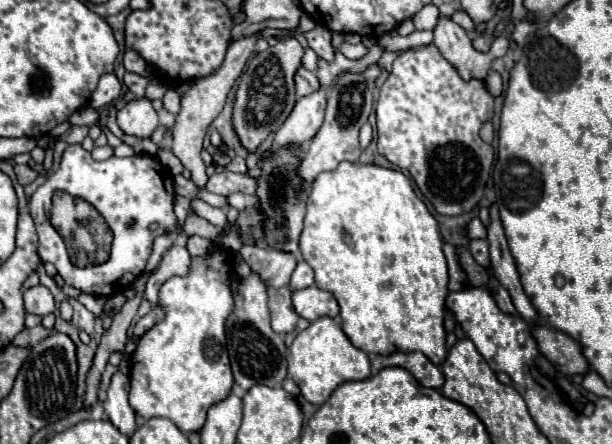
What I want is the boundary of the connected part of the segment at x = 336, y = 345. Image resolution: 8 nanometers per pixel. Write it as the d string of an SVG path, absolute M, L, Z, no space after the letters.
M329 316L311 322L309 328L297 334L297 338L289 348L287 364L289 364L287 374L291 374L303 398L315 406L321 406L323 402L327 402L327 398L339 384L349 380L367 380L371 376L371 364L367 354L355 348L345 336L345 332L341 330L341 326Z

